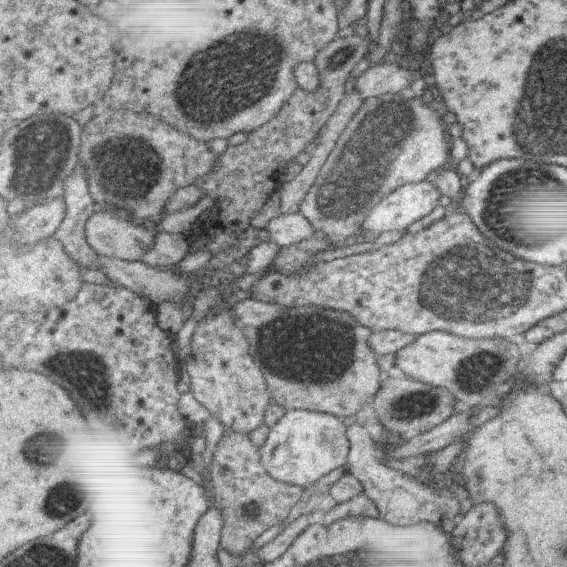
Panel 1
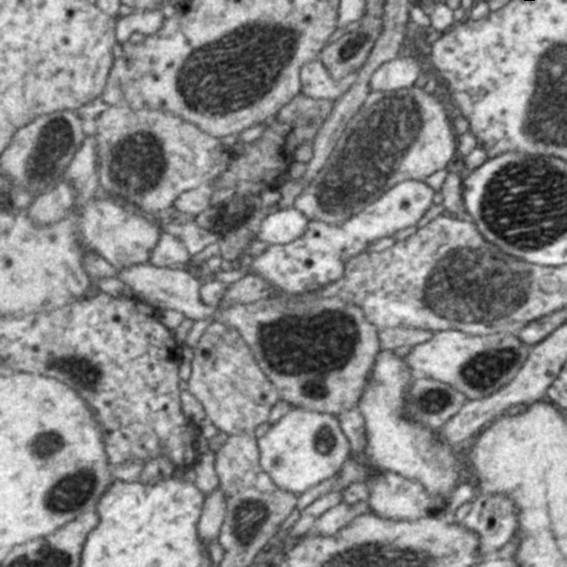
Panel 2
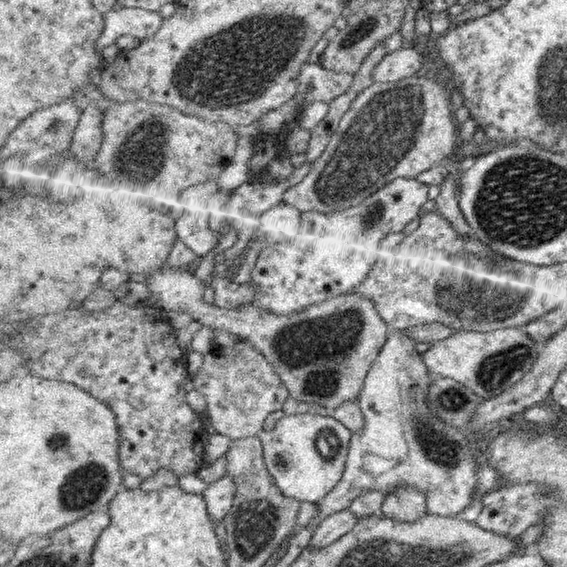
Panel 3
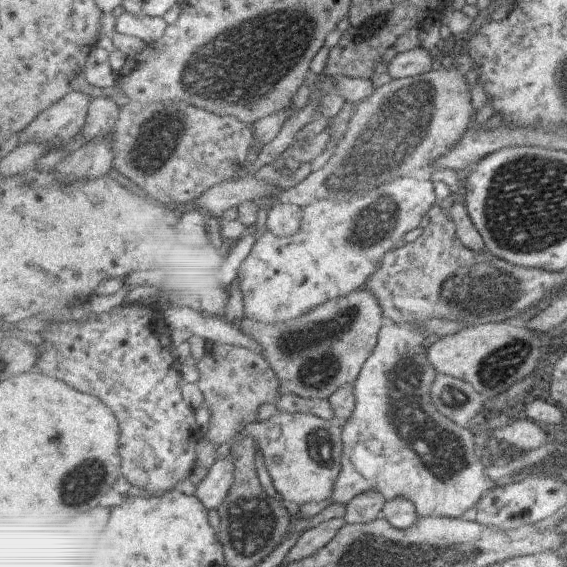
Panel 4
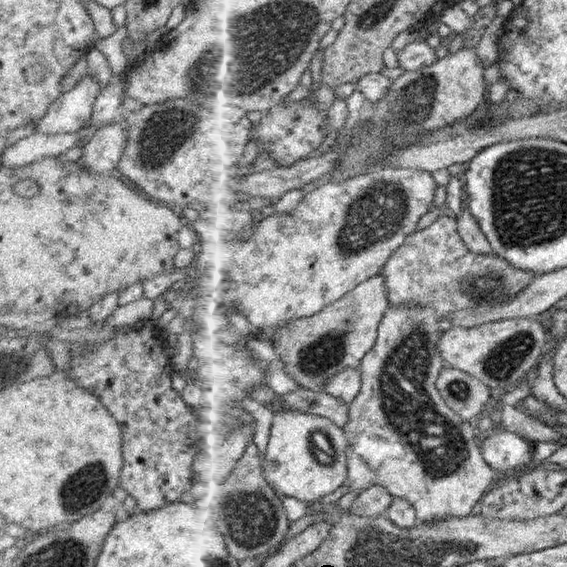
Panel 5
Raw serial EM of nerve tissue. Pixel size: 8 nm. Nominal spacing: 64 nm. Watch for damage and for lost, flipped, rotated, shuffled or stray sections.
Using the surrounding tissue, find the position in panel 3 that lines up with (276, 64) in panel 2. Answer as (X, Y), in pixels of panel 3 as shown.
(270, 63)

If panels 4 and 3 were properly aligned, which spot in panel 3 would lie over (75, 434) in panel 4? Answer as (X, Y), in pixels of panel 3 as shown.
(81, 435)

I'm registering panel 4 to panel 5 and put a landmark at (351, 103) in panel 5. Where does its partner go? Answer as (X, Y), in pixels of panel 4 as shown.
(350, 109)

